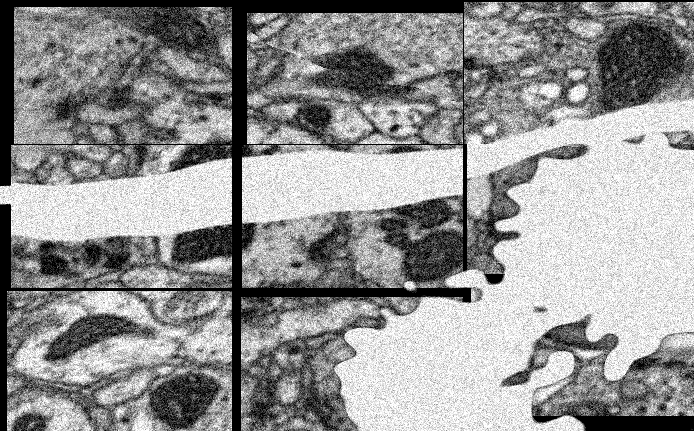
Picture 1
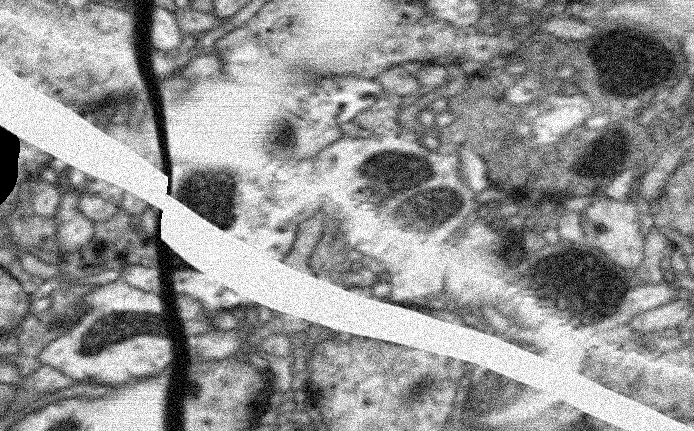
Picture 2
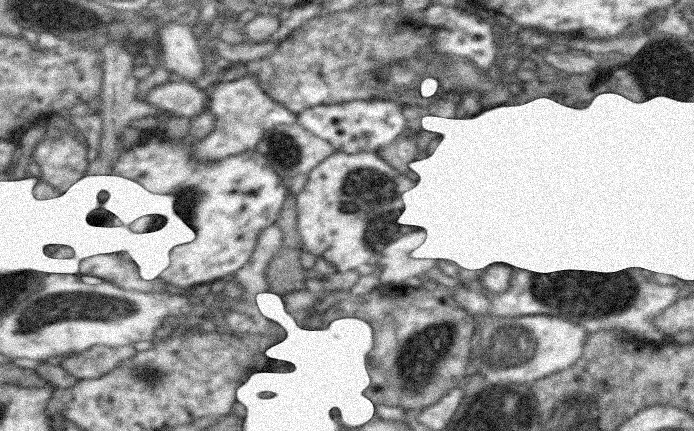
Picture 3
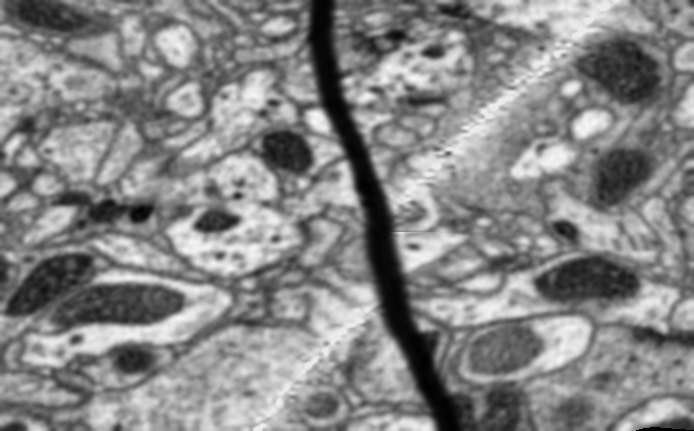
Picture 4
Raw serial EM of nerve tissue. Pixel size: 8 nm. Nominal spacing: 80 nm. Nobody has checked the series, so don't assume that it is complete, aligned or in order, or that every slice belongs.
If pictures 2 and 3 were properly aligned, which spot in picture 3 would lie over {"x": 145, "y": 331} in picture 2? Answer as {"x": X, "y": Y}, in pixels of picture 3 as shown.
{"x": 75, "y": 312}

